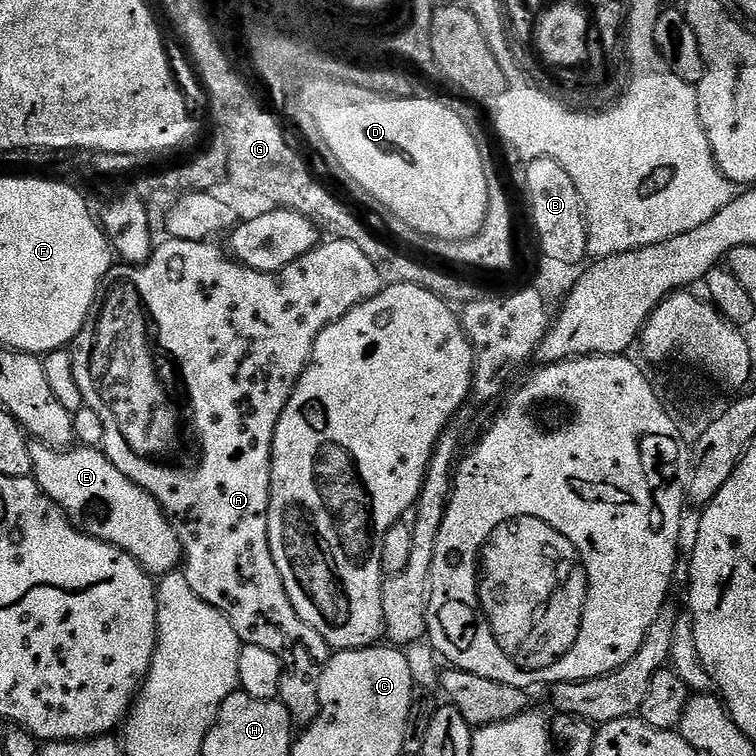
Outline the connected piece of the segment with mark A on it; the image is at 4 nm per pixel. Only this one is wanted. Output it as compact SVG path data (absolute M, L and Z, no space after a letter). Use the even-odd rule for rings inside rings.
M171 238L165 239L165 244L157 243L153 247L151 256L144 264L139 266L116 266L108 273L106 277L106 292L108 288L108 297L104 300L104 309L100 312L100 321L96 324L96 341L92 344L92 353L88 356L88 368L92 372L100 372L100 380L104 384L87 384L81 383L80 390L84 399L84 407L94 410L94 414L98 414L98 418L102 418L102 430L104 431L104 442L102 451L108 460L122 474L126 474L126 478L130 478L142 490L146 490L160 504L160 509L164 511L164 515L172 521L172 531L176 533L177 540L180 541L182 549L182 571L186 582L190 582L190 590L194 590L194 594L198 594L198 598L202 598L202 602L206 602L210 606L214 606L219 612L230 622L230 626L234 626L234 630L238 634L241 645L253 644L254 646L262 646L262 650L270 650L280 659L280 665L284 668L284 673L280 679L280 694L279 701L281 704L288 706L288 713L292 716L293 725L307 726L312 723L312 719L320 712L320 699L318 698L318 690L320 689L320 675L324 673L324 665L330 659L330 649L328 643L320 637L318 630L314 630L310 626L306 626L306 622L302 622L302 618L298 618L298 614L294 610L294 606L290 602L290 598L286 594L286 586L282 582L282 578L278 574L278 566L274 566L274 558L272 557L273 545L268 544L270 533L268 531L268 503L270 502L270 486L272 485L272 439L274 438L274 430L278 426L278 418L282 414L282 410L286 406L286 402L292 397L292 391L296 389L296 384L300 380L300 375L307 368L309 359L312 355L312 343L318 338L318 334L326 327L330 326L338 318L342 318L352 308L357 308L362 302L366 302L370 298L374 298L380 293L382 281L378 270L374 270L374 262L370 262L370 258L366 258L366 254L362 254L362 250L354 242L349 240L341 240L333 238L332 241L321 242L316 245L314 250L310 250L302 258L298 258L294 262L290 262L290 266L286 266L280 272L259 272L253 268L248 268L245 264L240 264L238 268L226 268L222 266L222 276L226 280L228 274L228 290L230 290L230 298L218 298L218 258L210 258L212 250L210 250L210 242L205 240L200 241L180 241Z

